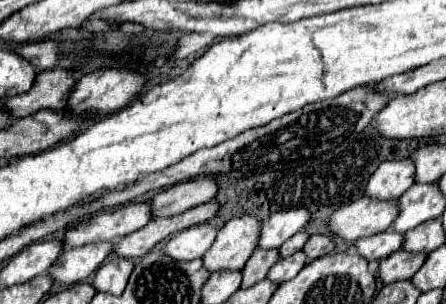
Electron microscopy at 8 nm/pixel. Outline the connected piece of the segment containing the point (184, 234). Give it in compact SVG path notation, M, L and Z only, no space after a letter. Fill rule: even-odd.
M208 223L194 225L190 229L184 229L176 235L172 235L164 247L164 255L170 255L178 261L192 261L206 253L206 249L212 245L216 237L216 229Z

